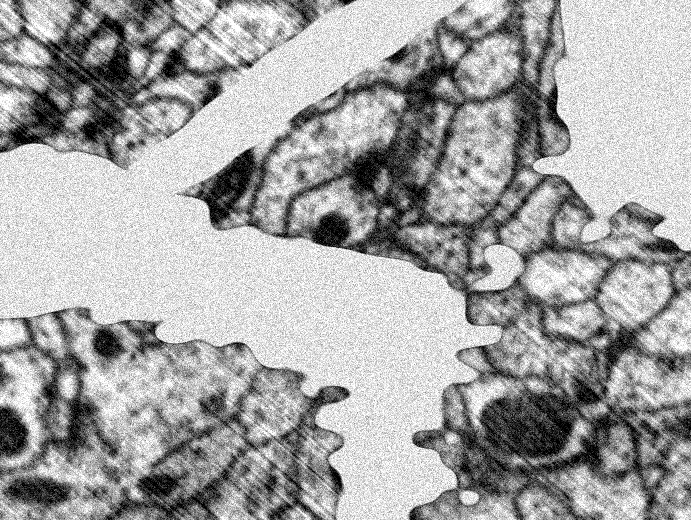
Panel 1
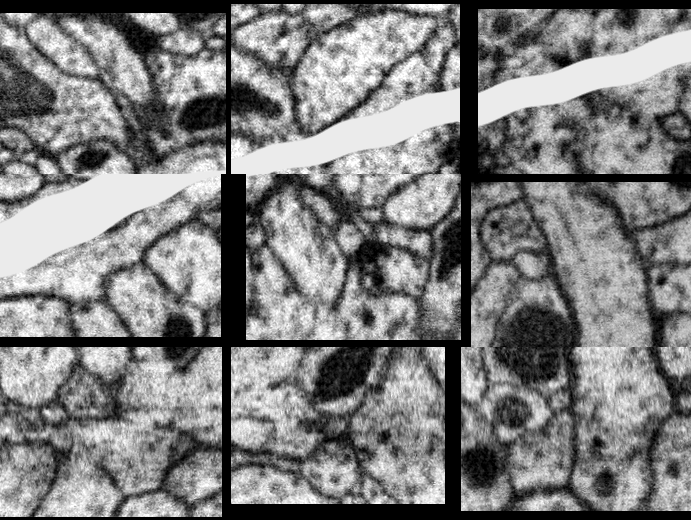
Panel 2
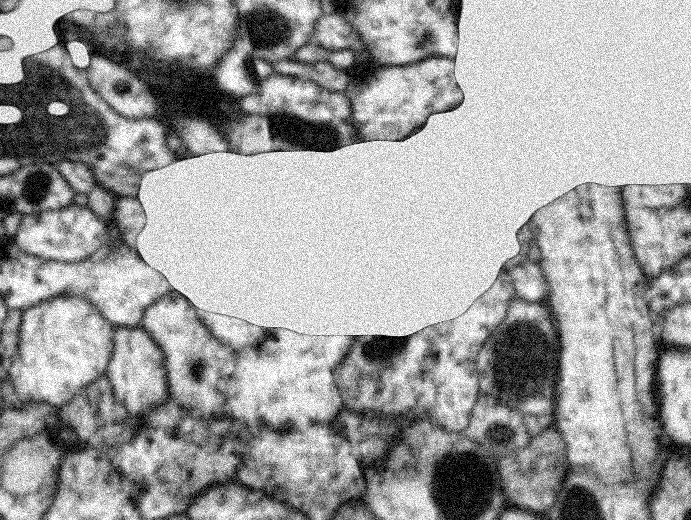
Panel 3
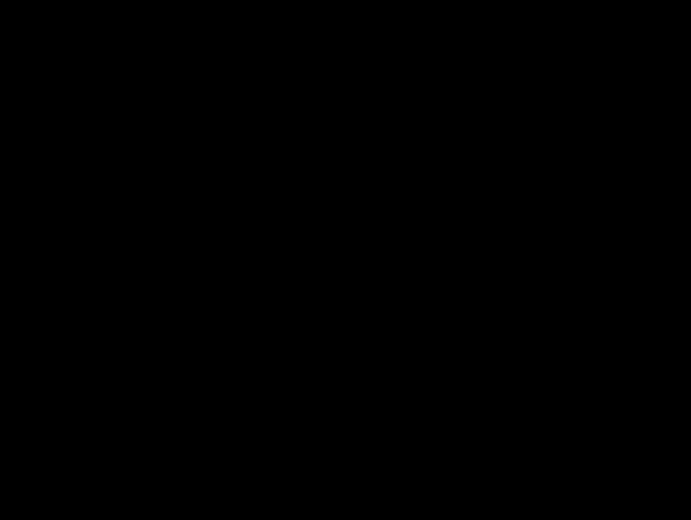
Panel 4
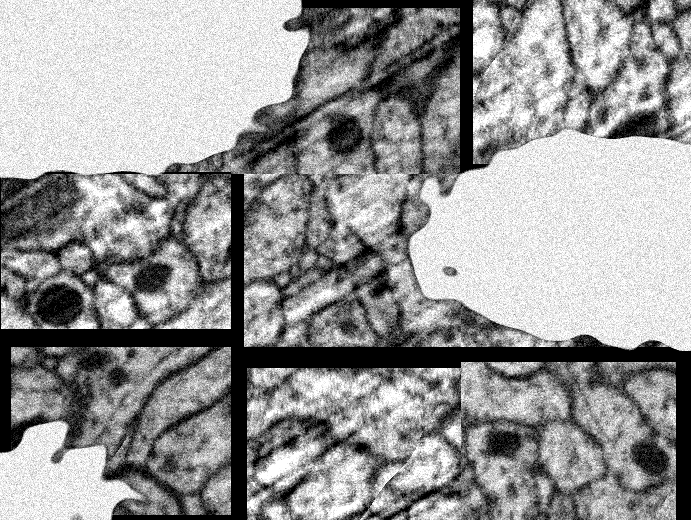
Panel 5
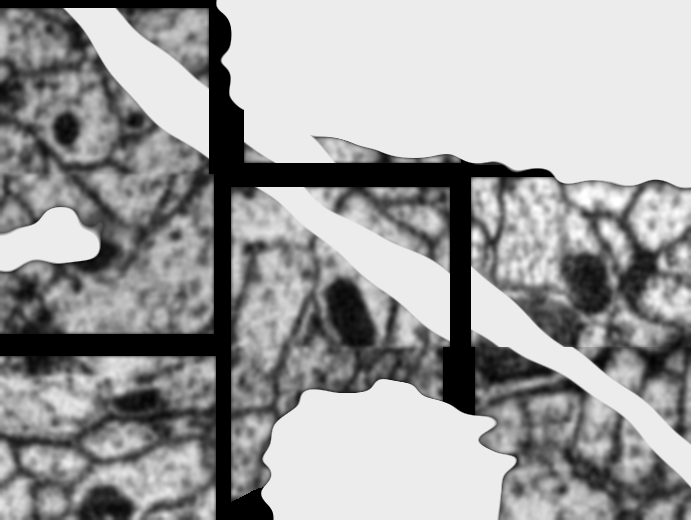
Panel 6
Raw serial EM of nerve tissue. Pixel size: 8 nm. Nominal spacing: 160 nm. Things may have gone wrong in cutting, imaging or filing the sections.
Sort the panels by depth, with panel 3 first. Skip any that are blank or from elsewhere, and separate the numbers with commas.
3, 2, 5, 6, 1

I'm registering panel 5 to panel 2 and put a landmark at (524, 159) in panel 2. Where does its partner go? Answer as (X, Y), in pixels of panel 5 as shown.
(348, 263)

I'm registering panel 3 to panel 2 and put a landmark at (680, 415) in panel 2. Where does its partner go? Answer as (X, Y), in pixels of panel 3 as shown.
(668, 457)

